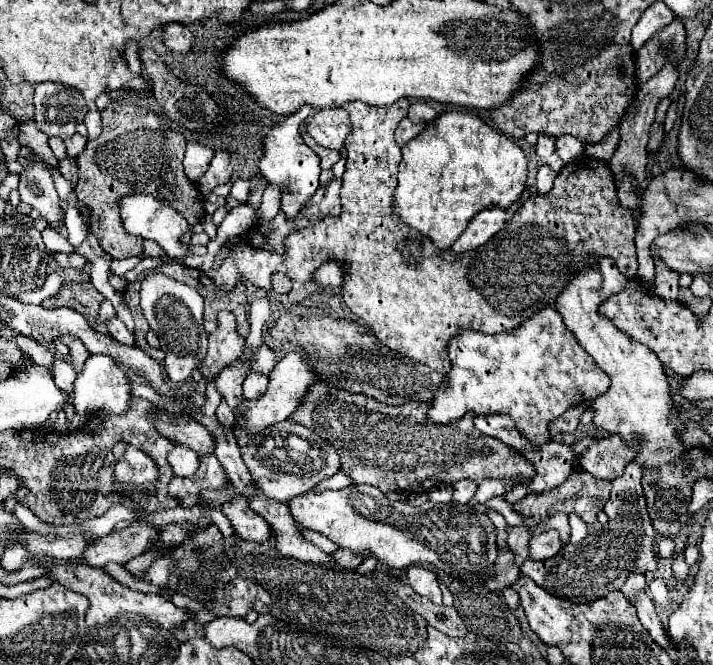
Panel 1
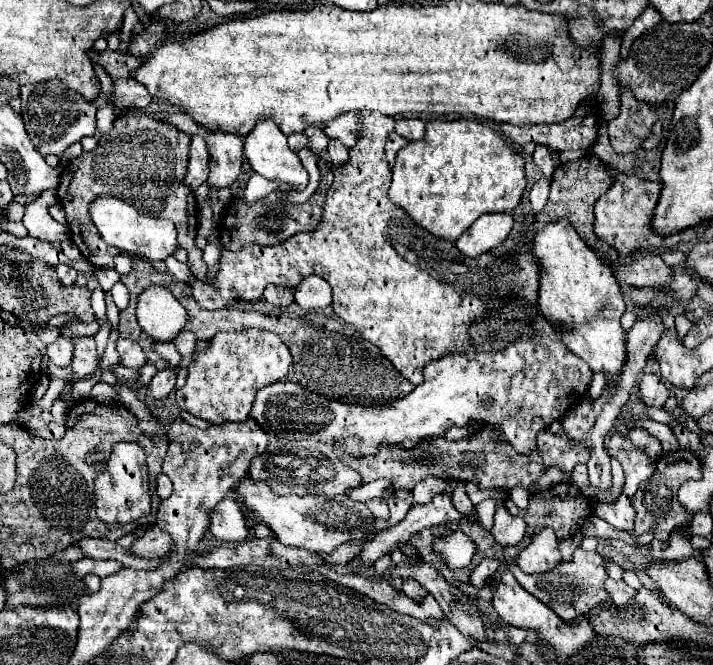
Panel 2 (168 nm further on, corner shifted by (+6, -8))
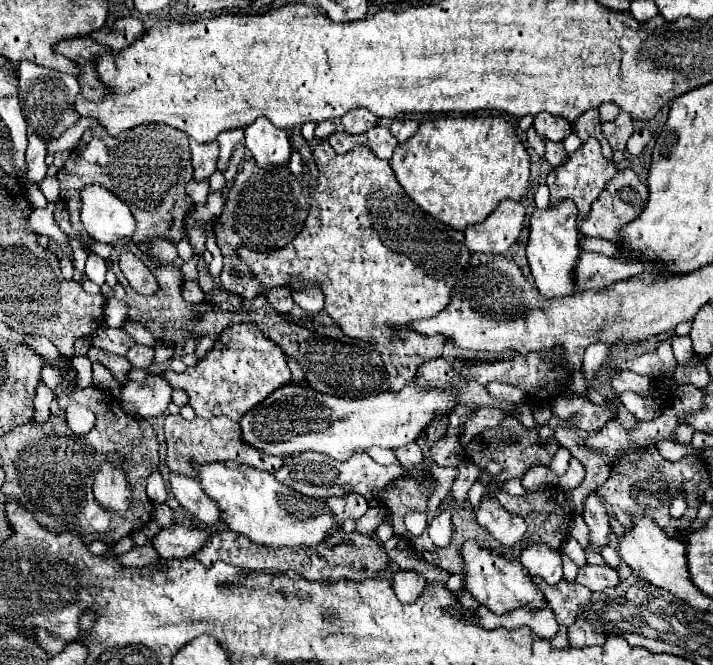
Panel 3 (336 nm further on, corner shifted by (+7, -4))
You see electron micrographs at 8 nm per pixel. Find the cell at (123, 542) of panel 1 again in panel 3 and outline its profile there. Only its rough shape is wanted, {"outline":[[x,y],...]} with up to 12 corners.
{"outline":[[171,525],[153,545],[161,559],[201,551],[211,533]]}

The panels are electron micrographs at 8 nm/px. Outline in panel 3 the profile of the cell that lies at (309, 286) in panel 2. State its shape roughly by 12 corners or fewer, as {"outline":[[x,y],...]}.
{"outline":[[319,289],[293,291],[293,301],[309,311],[323,311]]}

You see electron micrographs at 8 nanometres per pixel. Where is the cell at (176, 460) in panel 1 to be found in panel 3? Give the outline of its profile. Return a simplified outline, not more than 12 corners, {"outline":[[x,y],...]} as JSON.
{"outline":[[159,471],[147,479],[153,503],[165,503],[167,489]]}

